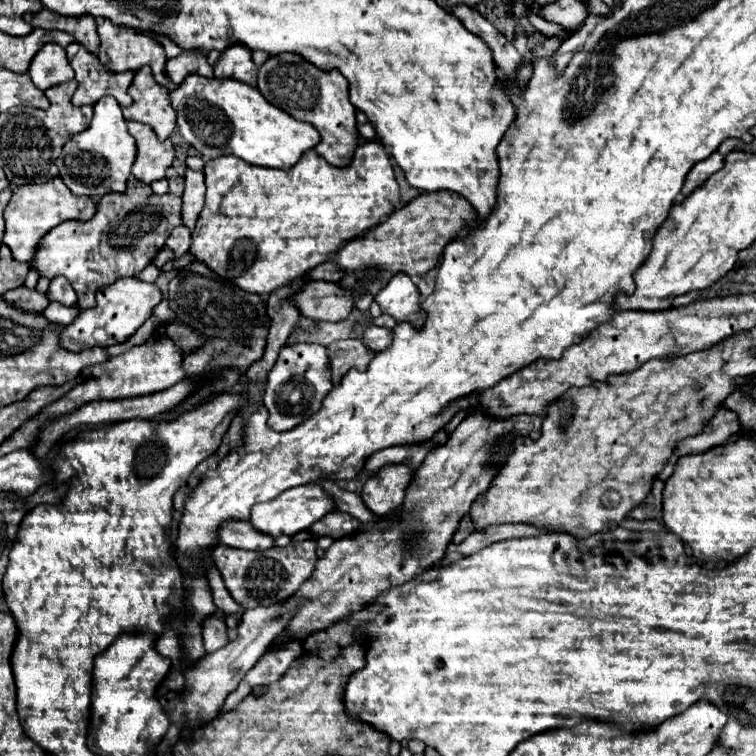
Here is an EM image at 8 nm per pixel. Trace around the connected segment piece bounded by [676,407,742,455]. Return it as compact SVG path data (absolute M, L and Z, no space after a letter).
M720 407L718 413L714 415L714 419L708 423L706 431L702 431L696 437L688 437L686 441L680 441L680 445L676 445L676 455L704 453L716 445L722 445L728 437L732 437L740 429L742 429L742 425L740 425L738 413Z

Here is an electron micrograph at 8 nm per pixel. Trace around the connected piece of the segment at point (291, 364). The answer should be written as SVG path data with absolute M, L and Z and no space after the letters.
M296 343L284 345L280 349L278 361L268 375L264 405L270 413L268 427L274 431L288 431L300 423L304 423L316 409L320 409L322 399L332 389L330 381L330 361L326 355L326 347L318 343Z

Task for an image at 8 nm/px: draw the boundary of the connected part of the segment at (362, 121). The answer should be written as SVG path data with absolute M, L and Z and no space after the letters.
M356 111L356 121L358 121L358 133L364 139L376 139L376 131L374 131L374 127L370 125L370 121L366 119L366 115L362 111Z

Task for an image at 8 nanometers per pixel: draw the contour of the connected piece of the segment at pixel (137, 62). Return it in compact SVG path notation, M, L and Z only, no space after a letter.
M108 19L98 21L98 37L100 37L100 51L98 51L98 59L110 69L110 71L136 71L144 65L152 67L154 79L164 85L166 89L174 89L176 85L170 81L170 77L164 73L166 67L166 55L164 55L164 47L152 39L148 33L136 31L136 29L128 29L122 25L114 25Z

